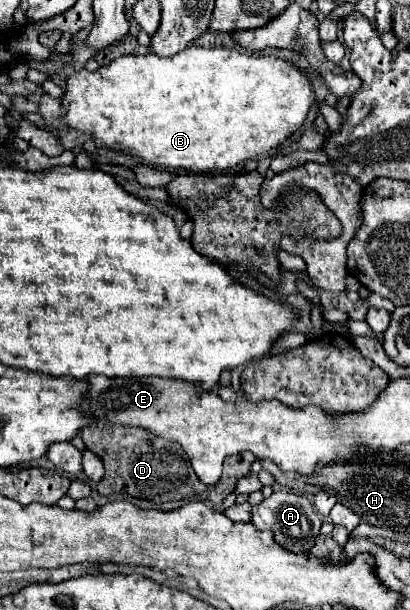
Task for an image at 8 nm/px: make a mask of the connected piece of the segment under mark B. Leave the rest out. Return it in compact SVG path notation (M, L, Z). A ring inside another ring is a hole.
M188 46L186 50L180 50L176 56L156 56L154 52L148 52L144 56L120 56L116 60L112 60L108 66L98 68L96 72L88 72L88 70L78 70L72 76L68 76L66 80L66 92L62 96L62 104L64 104L64 116L62 120L66 122L66 126L80 130L82 134L90 136L96 144L104 144L108 148L126 148L120 152L126 152L130 156L140 158L144 164L154 166L154 168L162 168L162 170L192 170L192 172L208 172L208 170L228 170L238 166L244 160L256 158L258 154L266 154L272 148L276 148L280 142L284 142L292 132L296 132L306 114L310 104L314 102L314 92L310 88L308 78L292 64L274 58L274 56L260 56L260 54L240 54L236 50L224 50L224 48L196 48L196 46Z

